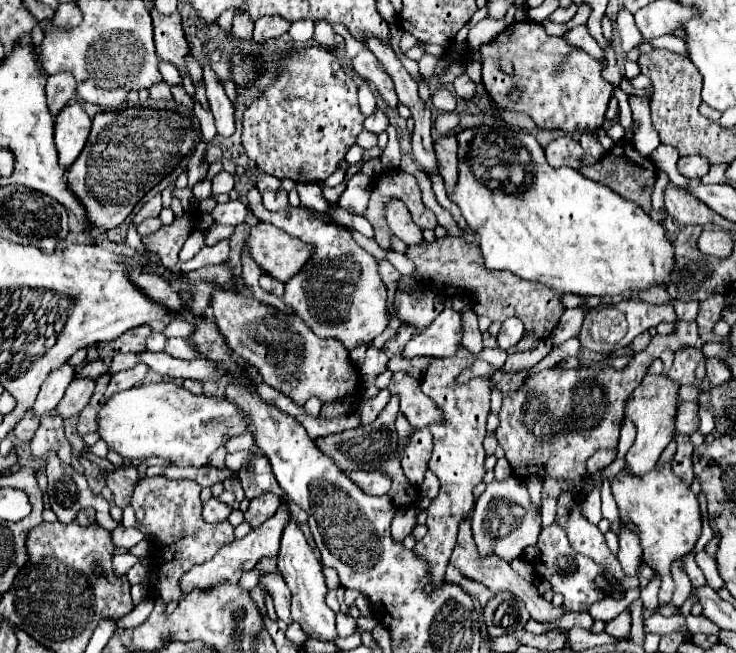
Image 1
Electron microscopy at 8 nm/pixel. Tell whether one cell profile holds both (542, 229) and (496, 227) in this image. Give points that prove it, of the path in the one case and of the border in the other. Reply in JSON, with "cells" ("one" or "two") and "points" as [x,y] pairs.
{"cells":"one","points":[[528,240]]}

